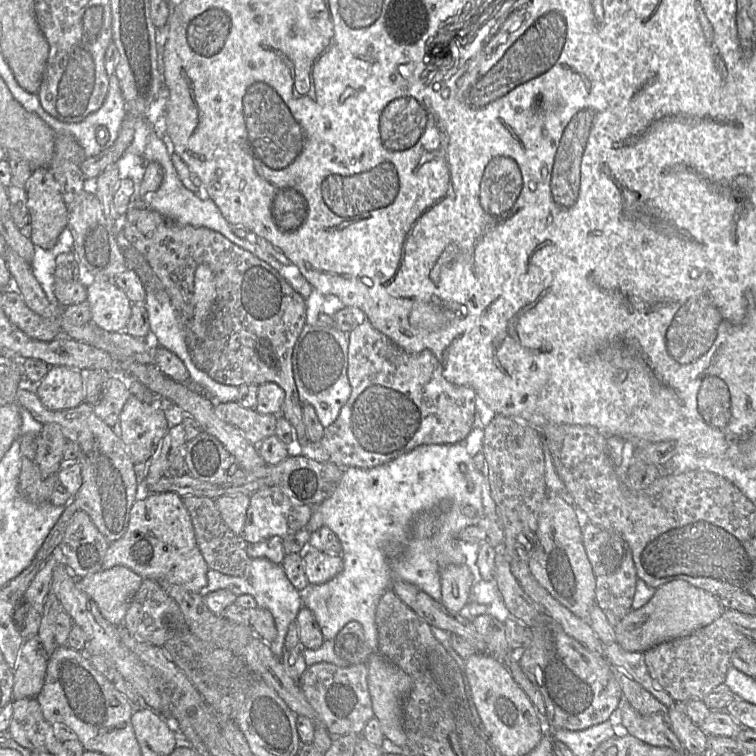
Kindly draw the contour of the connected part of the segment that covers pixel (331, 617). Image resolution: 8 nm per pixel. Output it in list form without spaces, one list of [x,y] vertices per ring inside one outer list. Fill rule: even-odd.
[[[465,439],[452,444],[420,445],[382,465],[371,468],[347,467],[343,470],[335,492],[313,509],[313,514],[305,526],[311,533],[322,526],[330,528],[341,542],[340,556],[343,560],[343,570],[338,575],[322,584],[310,584],[306,591],[302,591],[303,605],[312,611],[324,638],[320,648],[303,649],[308,667],[319,662],[332,663],[338,667],[350,665],[335,653],[333,639],[351,621],[357,621],[362,625],[367,645],[374,652],[378,652],[376,607],[383,593],[391,588],[394,578],[412,583],[433,599],[441,601],[441,568],[437,563],[437,557],[440,555],[440,549],[443,549],[443,544],[452,544],[453,549],[464,555],[465,563],[475,569],[481,543],[465,542],[460,540],[458,535],[464,528],[478,525],[485,519],[482,500],[485,481],[488,481],[487,476],[476,467],[473,458],[468,454]],[[442,499],[450,500],[451,508],[444,515],[440,529],[429,539],[415,538],[411,532],[415,516]],[[466,505],[472,505],[476,509],[475,517],[469,518],[464,514],[463,509]]]

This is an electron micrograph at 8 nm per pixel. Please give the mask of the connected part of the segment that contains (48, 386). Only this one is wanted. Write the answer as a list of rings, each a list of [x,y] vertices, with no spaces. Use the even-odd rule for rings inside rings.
[[[52,366],[33,388],[41,404],[50,411],[62,411],[84,402],[81,372],[62,366]]]

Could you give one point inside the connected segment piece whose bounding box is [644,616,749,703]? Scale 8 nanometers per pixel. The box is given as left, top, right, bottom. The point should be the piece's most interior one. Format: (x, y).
(688, 668)

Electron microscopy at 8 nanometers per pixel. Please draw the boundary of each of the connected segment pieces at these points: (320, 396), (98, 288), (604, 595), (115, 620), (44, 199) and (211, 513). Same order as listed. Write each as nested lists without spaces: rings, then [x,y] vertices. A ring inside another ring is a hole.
[[[305,324],[295,343],[292,354],[292,371],[299,399],[310,404],[326,429],[338,417],[348,401],[351,386],[347,376],[348,334],[333,326]]]
[[[89,279],[85,282],[86,302],[91,310],[89,323],[103,332],[120,332],[131,315],[132,302],[109,279]]]
[[[592,522],[588,523],[583,529],[583,542],[596,578],[596,604],[604,611],[610,624],[617,627],[633,610],[632,604],[636,593],[638,576],[632,551],[619,534],[601,529]]]
[[[114,566],[77,580],[78,587],[98,606],[102,616],[115,626],[124,625],[129,603],[143,578],[125,566]]]
[[[48,168],[33,169],[25,186],[31,235],[35,246],[51,250],[67,226],[68,208]]]
[[[185,496],[182,500],[191,517],[197,546],[209,569],[226,575],[243,576],[249,561],[248,543],[225,524],[215,505],[215,500],[196,496]]]

